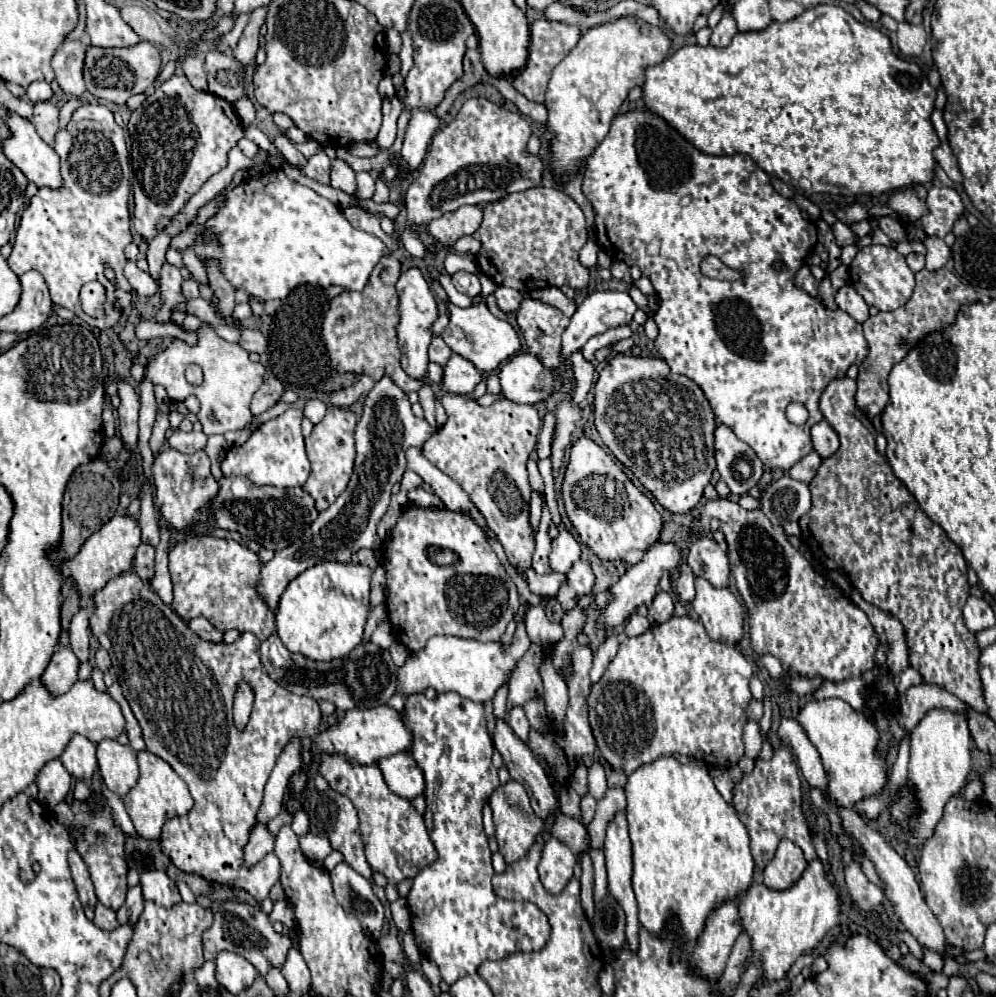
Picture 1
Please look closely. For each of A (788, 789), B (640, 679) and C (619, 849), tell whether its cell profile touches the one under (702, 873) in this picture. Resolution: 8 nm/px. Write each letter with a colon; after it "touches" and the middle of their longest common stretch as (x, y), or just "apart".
A: touches (748, 834)
B: touches (650, 762)
C: touches (632, 870)

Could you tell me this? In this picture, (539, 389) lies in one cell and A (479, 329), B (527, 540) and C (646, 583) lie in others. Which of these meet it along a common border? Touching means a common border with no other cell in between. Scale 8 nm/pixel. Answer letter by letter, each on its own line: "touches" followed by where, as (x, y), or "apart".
A: touches (508, 358)
B: touches (518, 402)
C: apart

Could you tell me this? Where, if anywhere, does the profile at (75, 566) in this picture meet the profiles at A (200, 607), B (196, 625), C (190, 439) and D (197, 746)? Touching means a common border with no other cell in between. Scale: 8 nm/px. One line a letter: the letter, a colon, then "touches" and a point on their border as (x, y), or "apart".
A: apart
B: apart
C: apart
D: touches (109, 581)

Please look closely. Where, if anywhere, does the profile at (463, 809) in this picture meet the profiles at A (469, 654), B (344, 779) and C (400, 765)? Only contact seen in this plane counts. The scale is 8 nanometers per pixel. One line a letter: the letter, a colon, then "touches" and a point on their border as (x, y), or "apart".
A: touches (462, 696)
B: touches (432, 843)
C: touches (414, 762)

